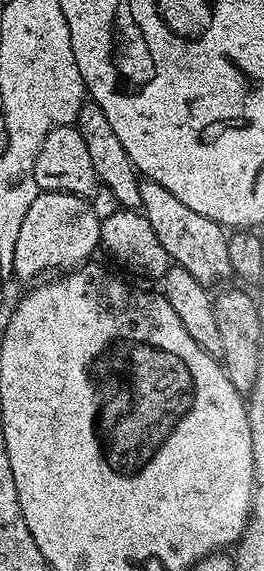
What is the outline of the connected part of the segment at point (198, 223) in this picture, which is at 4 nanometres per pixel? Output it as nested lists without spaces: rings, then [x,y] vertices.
[[[144,179],[140,182],[141,210],[144,217],[154,227],[154,235],[158,235],[158,243],[162,243],[166,255],[172,263],[181,265],[194,279],[205,283],[224,281],[233,276],[228,250],[229,234],[225,226],[214,219],[206,219],[206,215],[198,215],[198,211],[190,211],[182,199],[170,195],[166,187]]]

